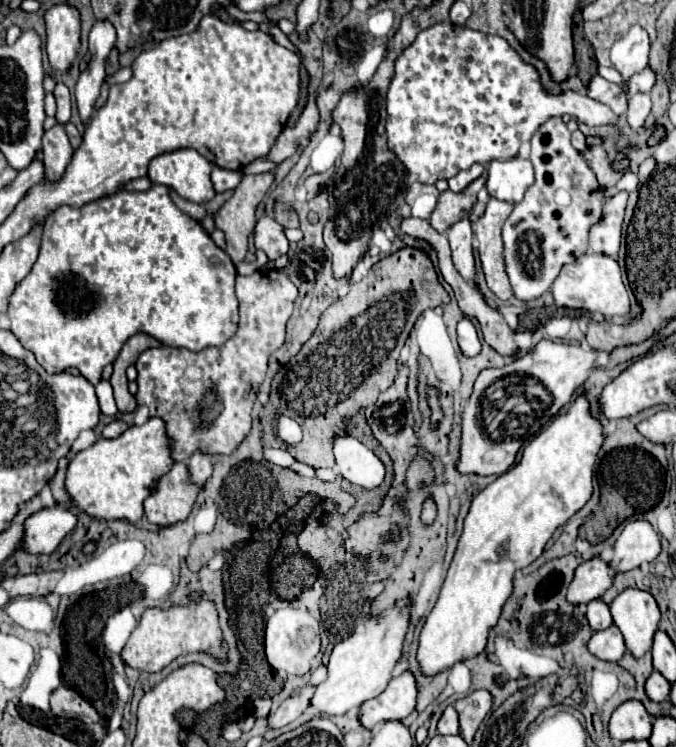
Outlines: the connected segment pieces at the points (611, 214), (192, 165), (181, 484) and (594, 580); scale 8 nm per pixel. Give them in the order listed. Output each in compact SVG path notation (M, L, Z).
M620 192L606 202L602 220L596 226L592 226L592 230L590 230L592 252L606 254L606 256L612 256L612 258L618 256L626 198L628 198L628 192Z
M176 150L160 154L150 162L148 178L156 184L164 184L178 192L178 196L204 204L216 196L210 180L212 164L196 150Z
M176 462L172 470L158 480L154 494L144 502L148 522L166 528L186 520L200 492L202 484L190 480L186 462Z
M592 558L590 562L584 562L576 568L566 600L570 600L570 604L588 604L610 588L612 578L614 572L610 570L610 566L600 558Z

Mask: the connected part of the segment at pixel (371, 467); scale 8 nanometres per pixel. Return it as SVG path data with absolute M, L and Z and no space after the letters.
M340 432L334 436L334 458L338 472L352 484L370 490L380 486L384 480L384 464L378 460L378 456L348 434Z

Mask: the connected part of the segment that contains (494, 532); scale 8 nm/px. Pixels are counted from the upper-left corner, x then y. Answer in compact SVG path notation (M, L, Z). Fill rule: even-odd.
M578 396L574 406L552 420L538 436L534 436L522 454L522 460L490 486L486 486L472 500L470 512L464 518L464 530L458 540L456 554L448 568L446 582L440 590L440 596L426 616L418 638L416 660L422 676L436 676L446 668L452 668L460 660L468 660L484 652L488 644L488 634L496 626L502 606L512 594L512 576L518 568L532 564L544 550L546 542L552 538L554 530L562 526L572 514L576 514L592 496L592 470L596 454L604 442L602 424L590 414L590 406L584 396Z

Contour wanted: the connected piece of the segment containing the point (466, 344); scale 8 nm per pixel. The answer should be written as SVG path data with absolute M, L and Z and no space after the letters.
M462 318L458 322L458 330L456 330L456 336L458 336L458 346L462 350L464 356L476 356L480 354L480 338L478 338L478 330L474 326L474 322L470 318Z

